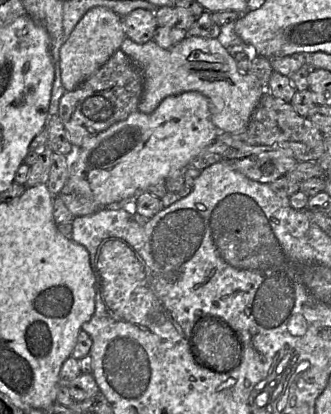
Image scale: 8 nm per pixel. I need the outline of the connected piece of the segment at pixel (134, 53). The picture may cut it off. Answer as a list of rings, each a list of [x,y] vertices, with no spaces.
[[[187,35],[173,47],[162,49],[153,39],[138,44],[126,37],[119,50],[124,52],[142,73],[143,94],[138,110],[145,114],[152,113],[168,96],[197,91],[208,99],[211,119],[219,133],[240,133],[245,131],[256,105],[266,93],[266,87],[263,87],[254,75],[238,70],[233,55],[217,38]]]

